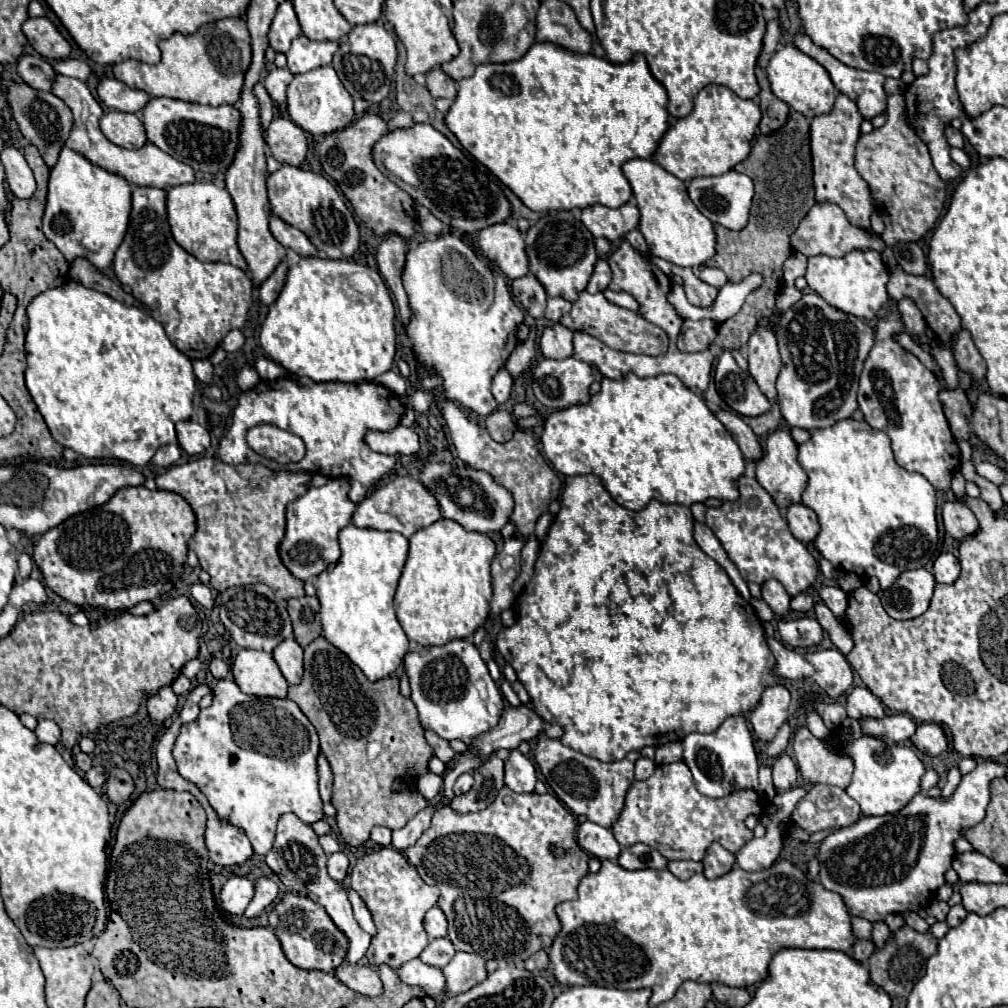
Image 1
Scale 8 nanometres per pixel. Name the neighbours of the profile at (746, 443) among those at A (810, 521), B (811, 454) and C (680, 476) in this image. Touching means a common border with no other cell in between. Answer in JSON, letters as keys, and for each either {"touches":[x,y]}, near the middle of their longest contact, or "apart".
{"A":"apart","B":"apart","C":{"touches":[729,434]}}

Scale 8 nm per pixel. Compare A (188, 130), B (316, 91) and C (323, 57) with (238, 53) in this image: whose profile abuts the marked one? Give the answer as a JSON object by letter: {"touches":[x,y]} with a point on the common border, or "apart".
{"A":{"touches":[194,102]},"B":"apart","C":"apart"}

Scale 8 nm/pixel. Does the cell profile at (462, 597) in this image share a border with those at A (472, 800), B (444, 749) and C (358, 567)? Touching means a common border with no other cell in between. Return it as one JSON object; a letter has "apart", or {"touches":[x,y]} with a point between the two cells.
{"A":"apart","B":"apart","C":{"touches":[395,593]}}

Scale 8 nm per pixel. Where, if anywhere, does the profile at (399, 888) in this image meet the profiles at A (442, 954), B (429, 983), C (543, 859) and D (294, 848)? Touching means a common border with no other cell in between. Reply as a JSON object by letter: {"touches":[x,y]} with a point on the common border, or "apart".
{"A":{"touches":[424,948]},"B":{"touches":[406,962]},"C":{"touches":[421,877]},"D":{"touches":[368,946]}}

